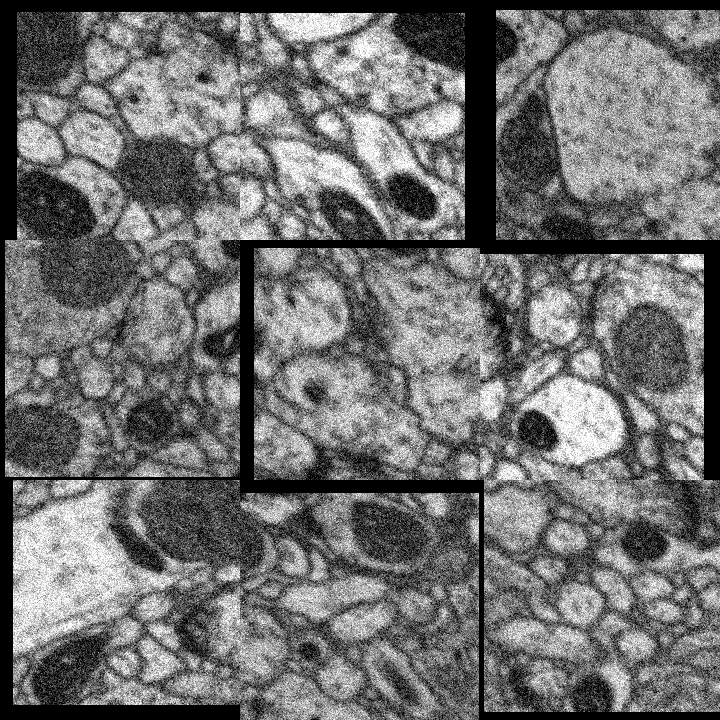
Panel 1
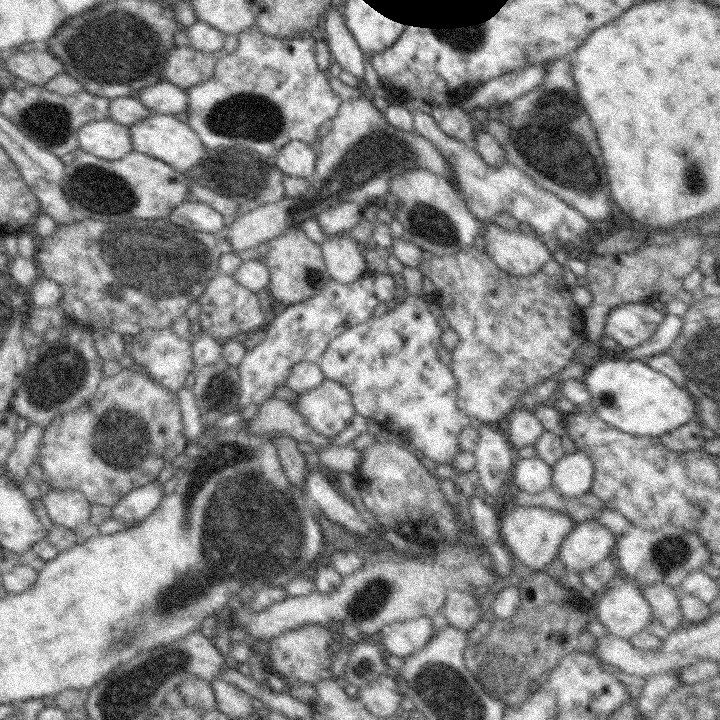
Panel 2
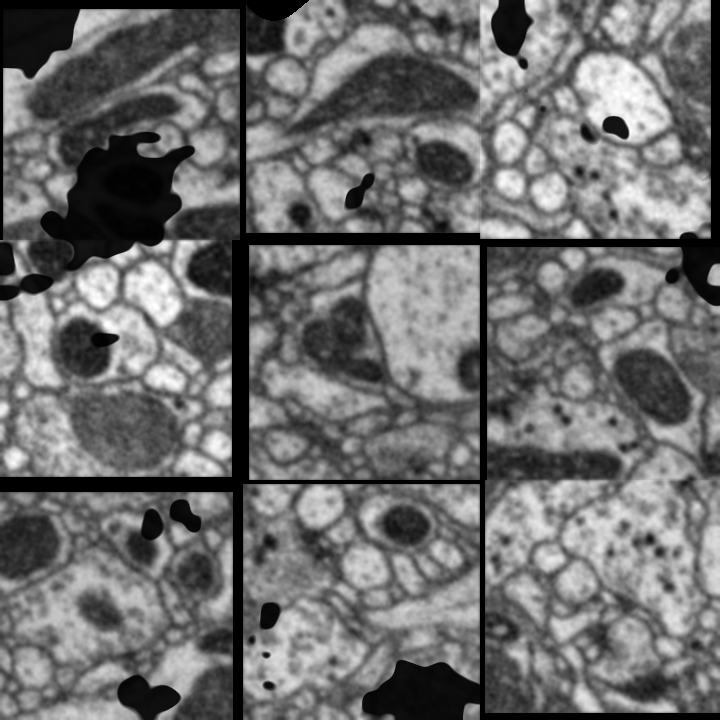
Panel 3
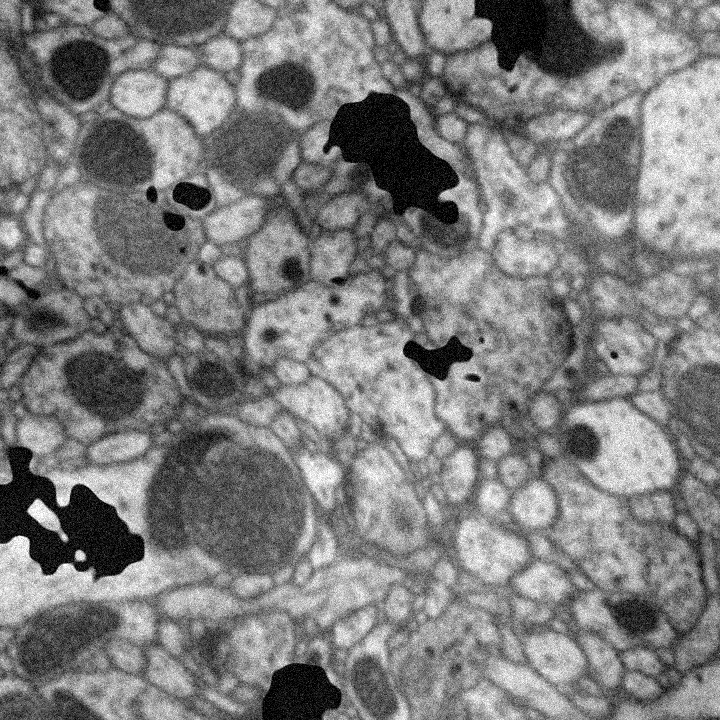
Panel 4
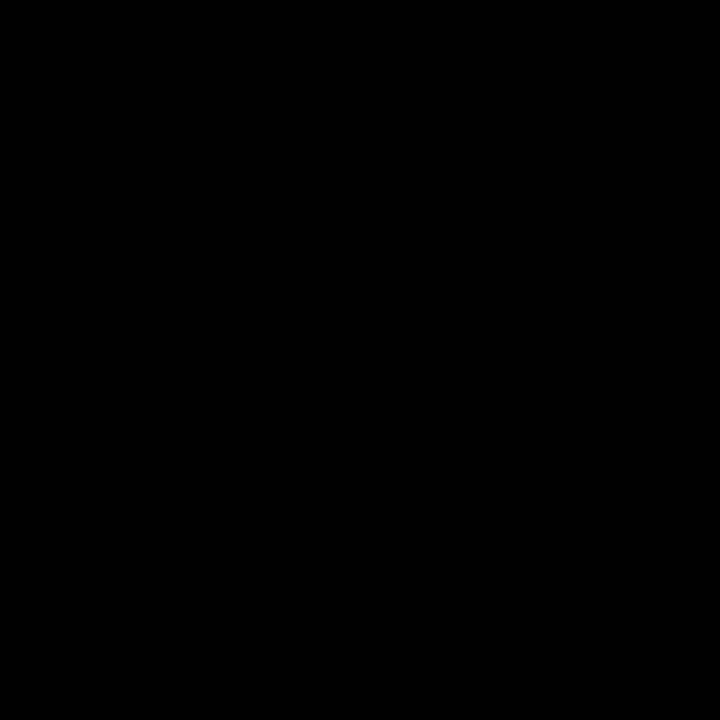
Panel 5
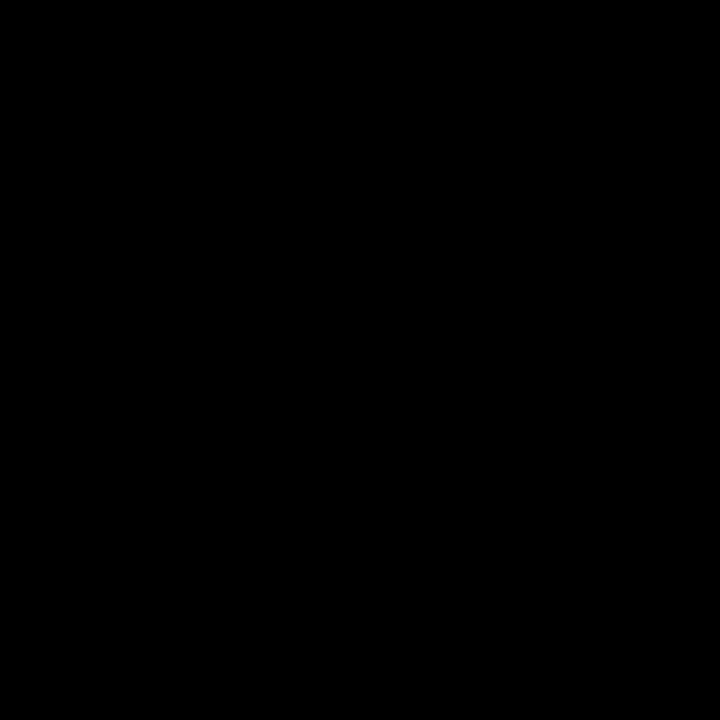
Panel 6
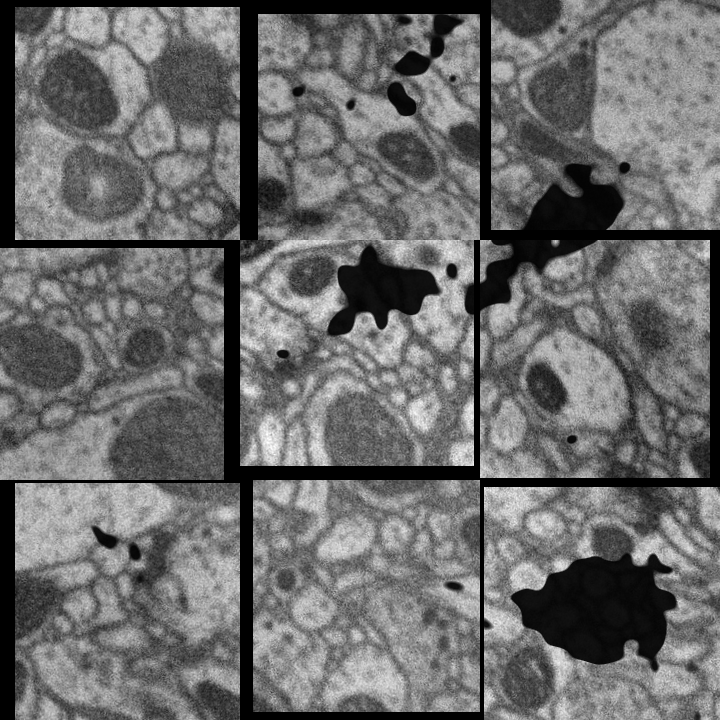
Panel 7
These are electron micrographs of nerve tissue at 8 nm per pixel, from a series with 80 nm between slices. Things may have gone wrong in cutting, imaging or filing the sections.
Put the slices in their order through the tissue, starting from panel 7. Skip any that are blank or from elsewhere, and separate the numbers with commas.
7, 1, 4, 2, 3

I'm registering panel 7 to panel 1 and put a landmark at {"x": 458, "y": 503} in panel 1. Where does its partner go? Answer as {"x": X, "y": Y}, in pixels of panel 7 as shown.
{"x": 442, "y": 422}

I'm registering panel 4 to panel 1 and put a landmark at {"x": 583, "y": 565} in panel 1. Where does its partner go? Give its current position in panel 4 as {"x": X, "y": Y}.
{"x": 569, "y": 619}

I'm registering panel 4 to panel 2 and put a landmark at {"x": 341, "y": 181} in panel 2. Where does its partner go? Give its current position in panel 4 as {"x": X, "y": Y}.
{"x": 358, "y": 175}

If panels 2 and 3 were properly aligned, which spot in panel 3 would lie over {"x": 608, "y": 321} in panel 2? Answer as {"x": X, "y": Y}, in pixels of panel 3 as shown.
{"x": 599, "y": 12}

